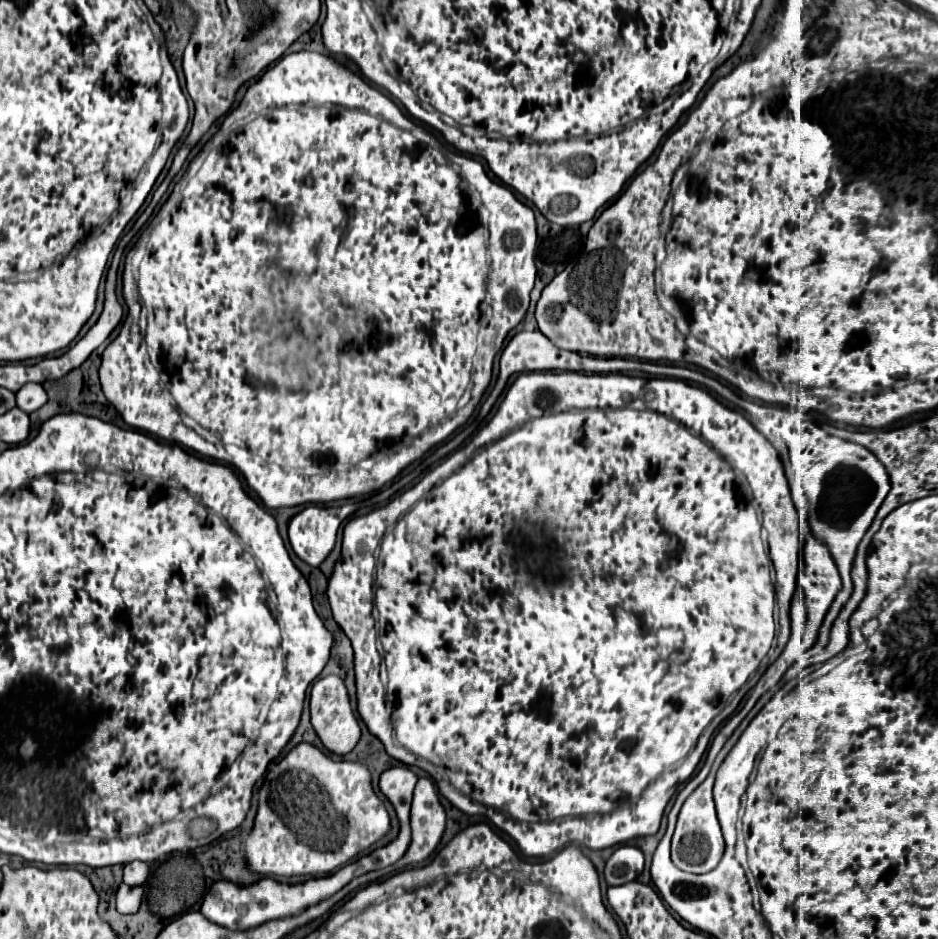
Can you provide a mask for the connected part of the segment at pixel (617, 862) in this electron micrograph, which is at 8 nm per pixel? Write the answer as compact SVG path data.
M620 846L608 858L604 878L610 886L622 886L636 880L644 870L644 854L636 846Z

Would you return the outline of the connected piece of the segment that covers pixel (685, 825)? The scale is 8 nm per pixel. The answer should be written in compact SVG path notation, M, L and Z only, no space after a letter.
M714 770L688 796L688 800L684 802L684 806L678 814L676 832L674 832L674 838L672 838L672 862L684 872L692 872L692 874L710 872L718 866L718 862L724 854L724 838L722 838L720 824L718 824L718 818L716 818L714 802L712 802L712 784L714 784Z

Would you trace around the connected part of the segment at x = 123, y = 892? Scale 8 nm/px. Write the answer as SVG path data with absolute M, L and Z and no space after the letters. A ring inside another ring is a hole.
M122 884L116 894L116 908L120 914L136 914L144 898L142 886L126 886Z

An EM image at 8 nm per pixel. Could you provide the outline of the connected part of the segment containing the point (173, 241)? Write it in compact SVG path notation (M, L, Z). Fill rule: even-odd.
M296 52L296 54L288 54L288 56L284 56L284 58L280 58L280 60L278 60L278 64L276 64L276 66L274 66L274 68L269 68L269 69L267 69L267 70L266 70L266 72L265 72L265 73L264 73L264 74L263 74L263 75L262 75L262 77L261 77L261 78L260 78L260 80L258 80L258 81L257 81L257 82L256 82L256 83L255 83L255 84L253 84L253 85L252 85L252 86L250 86L250 87L249 87L249 88L248 88L248 90L247 90L247 91L246 91L246 93L245 93L245 95L244 95L244 97L243 97L243 99L242 99L242 101L241 101L241 103L240 103L240 104L239 104L239 106L238 106L238 107L237 107L237 108L235 108L235 109L234 109L234 110L233 110L233 111L231 111L231 112L230 112L230 114L229 114L229 115L228 115L228 116L227 116L227 117L226 117L226 118L225 118L225 120L224 120L224 121L223 121L223 123L222 123L222 125L221 125L221 126L220 126L220 129L219 129L219 131L218 131L218 132L217 132L217 133L216 133L216 134L215 134L215 135L214 135L214 137L213 137L213 138L211 138L211 139L210 139L210 140L209 140L209 141L208 141L208 142L207 142L207 143L206 143L206 144L205 144L205 146L204 146L204 147L203 147L203 148L202 148L202 150L201 150L201 151L200 151L200 152L199 152L199 153L198 153L198 154L197 154L197 155L196 155L196 156L195 156L195 157L194 157L194 158L193 158L193 159L192 159L192 160L191 160L191 161L190 161L190 163L189 163L189 165L188 165L188 168L187 168L187 170L186 170L186 171L185 171L185 173L184 173L184 175L183 175L183 177L181 177L181 179L180 179L180 180L179 180L179 181L178 181L178 183L177 183L177 184L176 184L176 185L175 185L175 187L174 187L174 189L173 189L173 192L172 192L172 193L171 193L171 195L170 195L170 196L169 196L169 198L168 198L168 199L167 199L167 200L166 200L166 202L165 202L165 203L164 203L164 204L163 204L163 205L162 205L162 206L161 206L161 208L160 208L160 210L159 210L159 213L157 213L157 215L155 215L155 216L154 216L154 218L153 218L153 220L155 220L155 221L151 221L151 223L148 223L148 225L147 225L147 226L146 226L146 227L145 227L145 228L144 228L144 230L143 230L143 231L142 231L142 233L141 233L141 235L140 235L140 237L139 237L139 240L138 240L138 241L137 241L137 243L136 243L136 244L135 244L135 246L134 246L134 247L133 247L133 248L132 248L132 249L131 249L131 250L130 250L130 251L129 251L129 252L128 252L128 253L127 253L127 255L126 255L126 259L125 259L125 266L124 266L124 271L123 271L123 274L122 274L122 296L124 296L124 302L126 302L126 306L128 306L128 314L126 314L126 320L124 320L124 324L122 324L122 328L120 328L120 334L118 334L118 336L116 336L116 338L114 338L114 340L112 340L112 342L110 342L110 344L108 344L108 346L106 346L106 350L104 350L104 354L102 354L102 362L101 362L101 364L100 364L100 382L102 382L102 392L104 392L104 396L106 396L106 398L108 398L108 402L110 402L110 404L112 404L112 406L114 406L114 408L116 408L116 410L118 410L118 412L120 412L120 416L122 416L122 418L124 418L124 422L126 422L126 424L128 424L128 426L132 426L132 428L138 428L138 430L144 430L144 432L150 432L150 434L154 434L154 436L158 436L158 438L162 438L162 440L168 440L168 442L174 442L174 444L182 444L182 446L186 446L186 448L192 448L192 450L196 450L196 452L200 452L200 454L202 454L202 456L206 456L206 458L214 458L214 460L220 460L220 462L226 462L226 464L230 464L230 466L232 466L232 464L234 464L234 468L238 468L238 470L240 470L240 472L242 472L242 474L244 474L244 478L246 478L246 482L248 482L248 486L250 486L250 488L254 488L254 490L256 490L256 492L258 492L258 496L260 496L260 498L262 498L262 502L264 502L264 504L266 504L266 506L268 506L268 508L286 508L286 506L300 506L300 504L324 504L324 502L336 502L336 500L346 500L346 498L354 498L354 496L362 496L362 494L368 494L368 492L374 492L374 490L380 490L380 488L382 488L382 486L385 486L385 485L386 485L386 484L387 484L387 483L390 483L390 482L391 482L391 481L393 481L393 480L394 480L394 479L395 479L395 478L396 478L396 477L397 477L397 476L398 476L398 475L399 475L399 474L400 474L400 472L402 472L402 470L404 470L404 468L406 468L406 466L409 466L409 465L411 465L411 464L413 464L413 463L414 463L414 462L417 462L417 461L419 461L419 460L421 460L421 459L422 459L422 458L423 458L423 457L424 457L424 455L425 455L425 454L426 454L426 452L428 452L428 450L430 450L430 449L432 449L432 448L433 448L433 447L435 447L435 446L437 446L437 445L439 445L439 444L441 444L441 443L443 443L443 442L444 442L444 441L446 441L446 440L447 440L447 439L448 439L448 438L449 438L449 437L450 437L450 436L451 436L451 435L452 435L452 433L455 433L455 432L456 432L456 431L457 431L457 429L460 429L460 428L461 428L461 427L462 427L462 426L463 426L463 425L464 425L464 424L465 424L465 423L466 423L466 422L467 422L467 421L468 421L468 419L469 419L469 418L470 418L470 416L471 416L471 415L472 415L472 413L473 413L473 412L474 412L474 410L475 410L475 408L476 408L476 406L477 406L477 405L478 405L478 404L479 404L479 402L480 402L480 401L481 401L481 399L482 399L482 397L483 397L483 395L484 395L484 393L485 393L485 392L486 392L486 390L487 390L487 386L489 386L489 384L490 384L490 381L491 381L491 375L490 375L490 374L492 374L492 368L493 368L493 363L494 363L494 358L495 358L495 356L496 356L496 354L497 354L497 353L498 353L498 352L499 352L499 351L500 351L500 350L501 350L501 349L502 349L502 348L503 348L503 345L504 345L504 341L505 341L505 339L506 339L506 334L508 334L508 332L510 332L510 330L512 330L512 328L514 328L514 326L518 326L518 324L520 324L520 320L522 320L522 318L524 318L524 314L526 314L526 310L528 310L528 304L530 304L530 292L532 292L532 288L534 288L534 284L535 284L535 280L536 280L536 276L537 276L537 268L536 268L536 264L535 264L535 257L536 257L536 251L537 251L537 244L538 244L538 235L537 235L537 224L536 224L536 219L535 219L535 216L534 216L534 212L532 212L532 210L530 210L530 208L528 208L528 206L526 206L526 204L522 204L522 202L520 202L520 200L516 200L516 196L514 196L514 194L512 194L512 190L508 190L508 188L506 188L506 186L502 186L502 184L496 184L496 182L492 182L492 180L490 180L490 178L488 178L488 175L487 175L487 173L486 173L486 172L485 172L485 170L484 170L484 168L483 168L483 166L482 166L482 164L480 164L480 162L478 162L478 161L477 161L477 160L476 160L476 159L473 159L473 157L468 157L468 156L463 156L463 154L461 154L461 153L459 153L459 152L450 152L450 151L447 151L447 150L445 150L445 148L444 148L444 146L443 146L443 145L442 145L442 144L441 144L441 143L439 143L439 141L438 141L438 140L437 140L437 139L436 139L436 138L435 138L435 137L434 137L434 136L433 136L433 135L432 135L432 134L431 134L431 133L429 133L429 132L428 132L428 131L427 131L427 130L425 130L425 129L424 129L424 128L423 128L423 127L422 127L422 126L421 126L421 125L419 125L419 124L416 124L416 122L414 122L414 121L412 121L412 119L410 119L410 118L409 118L409 117L407 117L407 116L406 116L406 115L404 115L404 114L403 114L403 113L402 113L402 112L400 112L400 108L399 108L399 107L398 107L398 105L396 105L396 104L395 104L395 103L394 103L394 102L393 102L393 101L392 101L392 100L391 100L391 99L390 99L390 98L389 98L389 97L388 97L388 96L386 96L386 95L384 95L384 94L382 94L382 91L381 91L381 90L380 90L380 89L378 89L378 88L377 88L377 87L376 87L376 86L372 86L372 85L371 85L371 84L368 84L368 82L364 82L364 80L362 80L362 78L360 78L360 76L358 76L358 74L356 74L356 72L352 72L352 70L350 70L350 68L348 68L348 66L344 66L344 64L340 64L340 62L336 62L336 60L334 60L334 58L332 58L332 56L324 56L324 54L318 54L318 52ZM225 130L227 130L227 131L228 131L228 132L227 132L227 137L228 137L228 144L226 144L226 146L228 146L228 152L226 152L226 156L222 156L222 148L215 148L215 146L214 146L214 145L213 145L213 140L214 140L214 138L215 138L215 137L216 137L216 136L217 136L217 137L219 137L219 138L225 138L225 139L226 139L226 138L227 138L227 137L223 137L223 135L224 135L224 134L225 134L225 133L224 133L224 131L225 131ZM492 311L494 311L494 322L492 322L492 318L490 318L490 317L488 317L488 316L486 316L486 315L483 315L483 316L482 316L482 317L480 317L480 316L481 316L481 312L489 312L489 316L490 316L490 315L491 315L491 312L492 312ZM485 328L486 328L486 330L484 330L484 336L486 336L486 338L478 338L478 344L476 344L476 336L478 336L478 332L479 332L479 331L480 331L480 329L485 329ZM194 420L196 420L196 422L198 422L198 424L200 424L200 426L202 426L202 428L208 428L208 430L210 430L210 432L212 432L212 434L214 434L214 436L216 436L216 438L218 438L218 444L212 444L212 442L208 442L208 440L206 440L206 438L202 438L202 436L198 436L198 434L196 434L196 432L194 432L194 430L195 430L195 429L196 429L196 426L197 426L197 425L198 425L198 424L197 424L197 423L196 423L196 422L195 422L195 421L194 421Z

